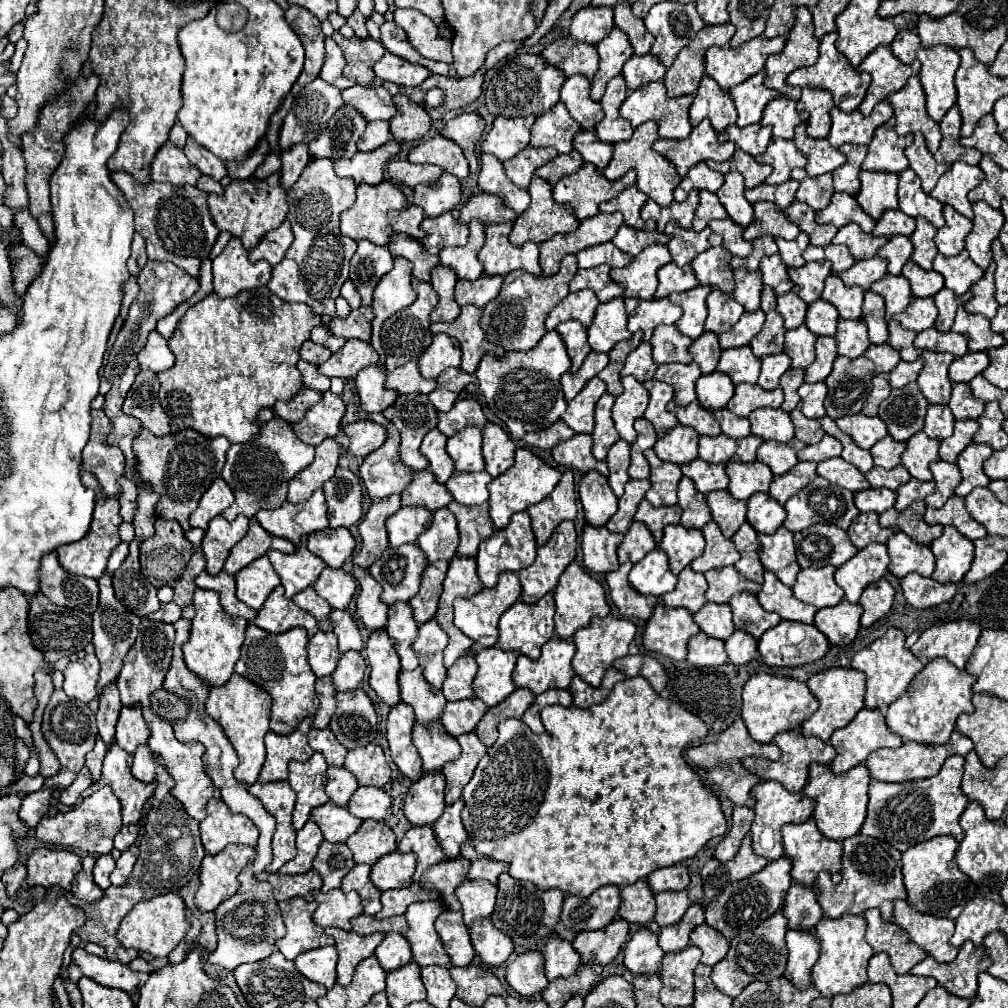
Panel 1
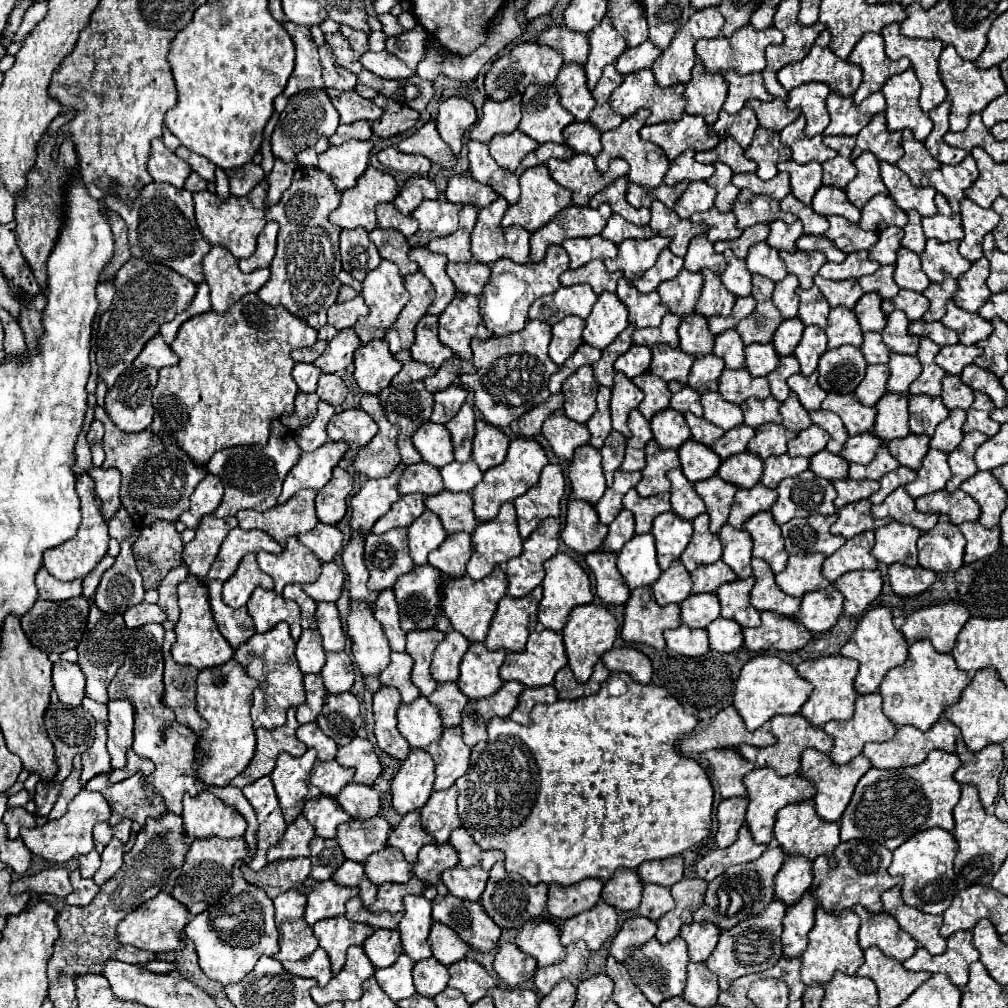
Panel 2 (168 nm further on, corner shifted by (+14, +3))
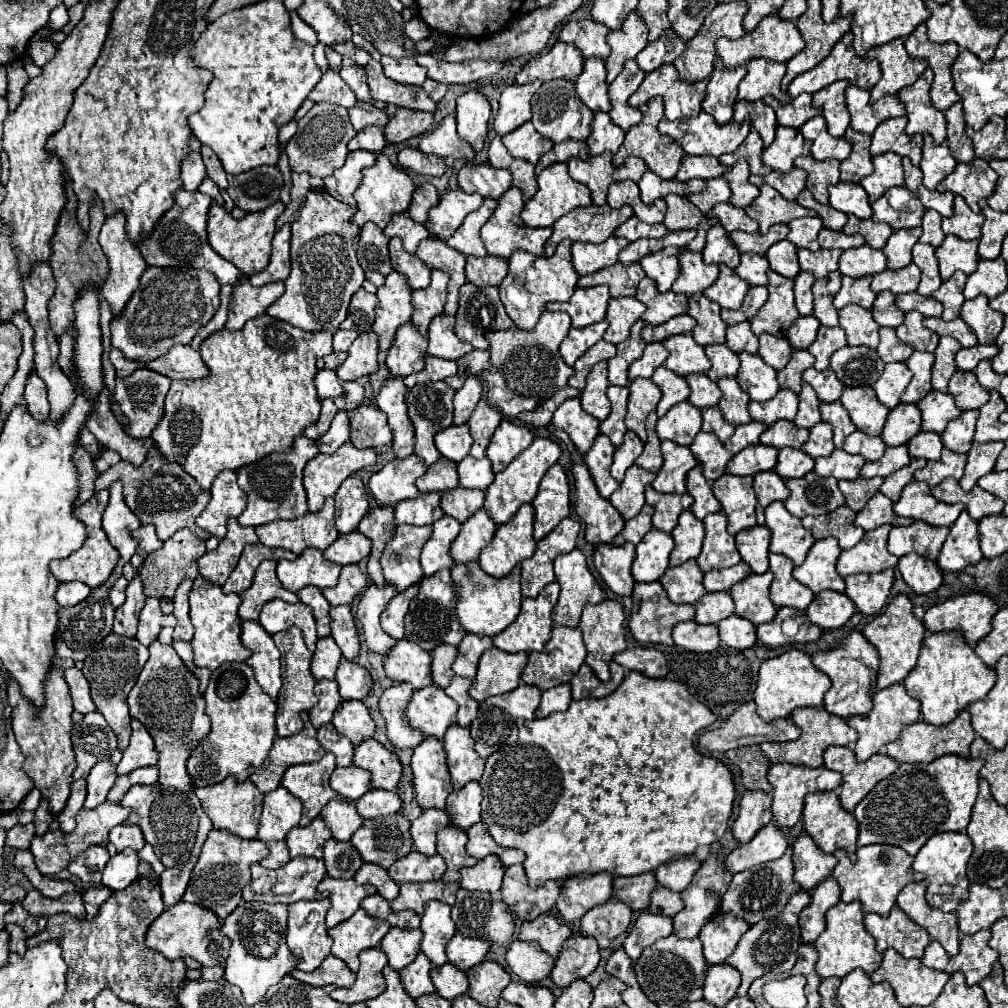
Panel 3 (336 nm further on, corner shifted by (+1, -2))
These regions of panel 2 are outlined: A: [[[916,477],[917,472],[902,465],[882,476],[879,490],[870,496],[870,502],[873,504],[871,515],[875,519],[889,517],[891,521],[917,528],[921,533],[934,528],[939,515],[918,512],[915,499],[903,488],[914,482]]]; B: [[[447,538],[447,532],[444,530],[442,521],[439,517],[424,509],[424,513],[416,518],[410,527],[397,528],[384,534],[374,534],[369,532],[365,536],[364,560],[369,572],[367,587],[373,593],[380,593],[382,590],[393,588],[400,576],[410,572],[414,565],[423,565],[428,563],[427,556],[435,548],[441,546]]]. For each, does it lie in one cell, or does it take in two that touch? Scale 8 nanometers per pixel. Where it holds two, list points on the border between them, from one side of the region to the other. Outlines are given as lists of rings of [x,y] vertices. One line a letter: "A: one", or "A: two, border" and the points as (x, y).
A: two, border (902, 487), (898, 487), (880, 503), (873, 505)
B: two, border (407, 529), (408, 553), (414, 564)

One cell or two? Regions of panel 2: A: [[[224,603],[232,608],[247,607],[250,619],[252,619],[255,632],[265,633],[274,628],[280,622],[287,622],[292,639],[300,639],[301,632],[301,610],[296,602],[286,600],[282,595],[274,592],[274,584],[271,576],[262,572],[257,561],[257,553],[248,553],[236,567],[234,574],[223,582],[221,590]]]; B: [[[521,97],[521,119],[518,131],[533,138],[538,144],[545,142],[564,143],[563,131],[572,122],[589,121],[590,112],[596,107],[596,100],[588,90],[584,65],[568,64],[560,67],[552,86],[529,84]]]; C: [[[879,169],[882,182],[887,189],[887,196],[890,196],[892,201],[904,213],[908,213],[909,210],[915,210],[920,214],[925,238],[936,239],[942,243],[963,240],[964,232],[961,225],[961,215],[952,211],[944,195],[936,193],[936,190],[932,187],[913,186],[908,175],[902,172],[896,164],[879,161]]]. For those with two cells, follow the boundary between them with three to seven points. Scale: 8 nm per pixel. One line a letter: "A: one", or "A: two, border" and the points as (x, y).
A: two, border (273, 589), (258, 586), (249, 596), (246, 602), (247, 606)
B: two, border (555, 85), (559, 103), (575, 120)
C: two, border (937, 193), (934, 196), (935, 214), (921, 217)

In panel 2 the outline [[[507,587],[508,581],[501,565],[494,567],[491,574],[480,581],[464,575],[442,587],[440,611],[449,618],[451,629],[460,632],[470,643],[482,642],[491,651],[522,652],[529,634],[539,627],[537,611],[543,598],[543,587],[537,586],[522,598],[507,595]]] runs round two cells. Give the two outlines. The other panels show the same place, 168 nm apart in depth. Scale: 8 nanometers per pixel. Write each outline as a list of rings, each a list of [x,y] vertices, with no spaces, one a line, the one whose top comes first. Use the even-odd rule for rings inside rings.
[[[503,566],[493,568],[490,575],[483,580],[475,581],[467,575],[451,580],[446,587],[442,587],[441,612],[444,612],[451,623],[451,629],[460,632],[462,636],[473,642],[485,642],[486,635],[498,602],[503,596],[507,596],[508,581]]]
[[[537,586],[522,598],[503,596],[491,620],[484,645],[491,651],[522,652],[529,634],[539,627],[537,611],[543,587]]]

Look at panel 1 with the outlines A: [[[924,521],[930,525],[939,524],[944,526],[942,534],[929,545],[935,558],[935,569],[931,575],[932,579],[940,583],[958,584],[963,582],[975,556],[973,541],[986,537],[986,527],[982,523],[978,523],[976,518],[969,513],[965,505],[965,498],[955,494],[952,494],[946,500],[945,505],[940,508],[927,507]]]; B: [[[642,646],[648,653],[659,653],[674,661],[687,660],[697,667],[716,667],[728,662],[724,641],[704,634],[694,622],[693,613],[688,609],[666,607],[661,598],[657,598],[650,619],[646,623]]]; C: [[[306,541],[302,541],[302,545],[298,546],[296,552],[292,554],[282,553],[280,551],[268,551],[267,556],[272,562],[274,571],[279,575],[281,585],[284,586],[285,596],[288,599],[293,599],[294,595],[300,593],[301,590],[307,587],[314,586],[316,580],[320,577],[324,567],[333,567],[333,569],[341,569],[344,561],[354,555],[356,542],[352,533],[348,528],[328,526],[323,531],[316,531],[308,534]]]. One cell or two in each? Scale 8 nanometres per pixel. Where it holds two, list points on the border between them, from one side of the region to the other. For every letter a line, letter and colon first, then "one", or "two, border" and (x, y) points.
A: two, border (944, 526), (947, 524), (955, 526), (972, 541)
B: two, border (700, 630), (687, 642), (687, 659)
C: two, border (307, 546), (316, 555), (326, 566)

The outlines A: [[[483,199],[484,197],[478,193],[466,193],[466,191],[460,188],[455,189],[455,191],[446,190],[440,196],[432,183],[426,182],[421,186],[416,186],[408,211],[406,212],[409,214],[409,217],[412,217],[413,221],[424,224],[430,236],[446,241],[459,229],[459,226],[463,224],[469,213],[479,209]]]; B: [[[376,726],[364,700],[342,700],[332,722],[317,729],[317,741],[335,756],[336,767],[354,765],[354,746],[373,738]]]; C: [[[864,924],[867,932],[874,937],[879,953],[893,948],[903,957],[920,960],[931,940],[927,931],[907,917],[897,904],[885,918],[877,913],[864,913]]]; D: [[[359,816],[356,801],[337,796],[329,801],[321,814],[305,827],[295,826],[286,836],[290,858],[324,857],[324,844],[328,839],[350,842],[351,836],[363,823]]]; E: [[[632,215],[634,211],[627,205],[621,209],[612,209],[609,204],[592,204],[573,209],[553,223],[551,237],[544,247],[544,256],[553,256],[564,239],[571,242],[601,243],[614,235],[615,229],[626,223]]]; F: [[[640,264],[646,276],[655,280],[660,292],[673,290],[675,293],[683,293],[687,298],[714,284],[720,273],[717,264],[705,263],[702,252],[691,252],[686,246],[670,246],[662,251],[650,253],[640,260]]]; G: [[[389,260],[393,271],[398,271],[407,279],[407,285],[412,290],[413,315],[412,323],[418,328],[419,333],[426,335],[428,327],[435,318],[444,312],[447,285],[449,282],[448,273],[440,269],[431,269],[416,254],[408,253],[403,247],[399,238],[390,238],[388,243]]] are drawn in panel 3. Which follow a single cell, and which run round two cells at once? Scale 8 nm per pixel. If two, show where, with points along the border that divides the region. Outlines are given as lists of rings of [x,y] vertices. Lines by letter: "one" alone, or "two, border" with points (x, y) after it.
A: two, border (440, 196), (438, 202), (428, 212), (424, 224)
B: two, border (332, 722), (334, 728), (353, 746)
C: one
D: two, border (319, 816), (331, 831), (332, 837)
E: one
F: two, border (680, 248), (677, 258), (678, 275), (672, 283), (672, 289)
G: two, border (432, 269), (429, 282), (423, 288), (412, 290)

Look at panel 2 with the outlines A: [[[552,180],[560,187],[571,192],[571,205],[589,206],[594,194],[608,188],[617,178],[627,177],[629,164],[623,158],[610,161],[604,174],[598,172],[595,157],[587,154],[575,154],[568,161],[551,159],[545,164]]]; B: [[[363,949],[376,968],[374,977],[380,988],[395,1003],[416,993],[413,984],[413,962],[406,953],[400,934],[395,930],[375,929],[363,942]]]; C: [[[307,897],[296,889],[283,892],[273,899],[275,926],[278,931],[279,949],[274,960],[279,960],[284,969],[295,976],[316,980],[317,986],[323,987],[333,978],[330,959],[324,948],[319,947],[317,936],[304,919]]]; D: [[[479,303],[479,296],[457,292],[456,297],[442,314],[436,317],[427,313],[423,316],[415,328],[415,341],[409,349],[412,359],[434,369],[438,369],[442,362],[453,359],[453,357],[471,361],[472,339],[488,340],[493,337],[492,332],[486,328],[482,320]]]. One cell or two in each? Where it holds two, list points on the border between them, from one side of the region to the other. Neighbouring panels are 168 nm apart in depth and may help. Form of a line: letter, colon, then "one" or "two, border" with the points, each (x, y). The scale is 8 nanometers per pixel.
A: one
B: two, border (403, 953), (393, 963), (376, 969)
C: two, border (318, 947), (304, 958), (281, 962)
D: two, border (437, 317), (437, 336), (451, 351), (453, 356)

